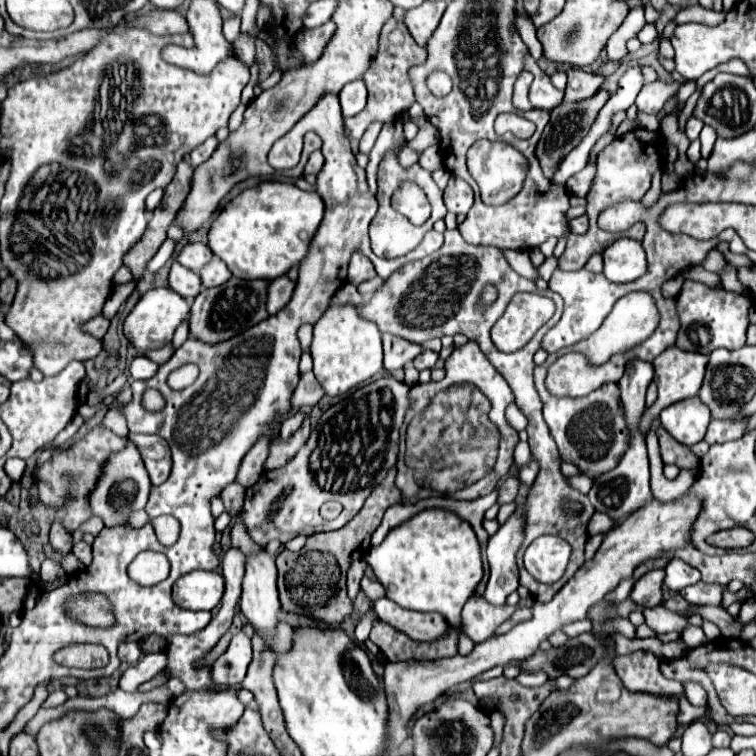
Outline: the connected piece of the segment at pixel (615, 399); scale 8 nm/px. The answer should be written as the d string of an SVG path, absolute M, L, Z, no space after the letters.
M549 354L547 360L535 368L535 386L543 402L543 416L545 422L551 430L551 436L557 442L559 454L563 462L573 462L577 464L587 476L597 476L603 472L613 470L619 460L623 458L625 450L629 448L629 430L625 426L625 416L623 416L623 406L619 398L619 384L609 382L603 384L601 388L593 390L591 394L583 398L555 398L549 396L545 390L545 372L547 366L555 360L557 354Z

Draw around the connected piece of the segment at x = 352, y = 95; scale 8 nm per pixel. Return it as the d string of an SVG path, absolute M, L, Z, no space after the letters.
M355 80L351 84L345 84L343 90L339 92L339 100L341 100L341 110L343 110L345 118L359 114L365 108L365 102L367 102L365 82Z

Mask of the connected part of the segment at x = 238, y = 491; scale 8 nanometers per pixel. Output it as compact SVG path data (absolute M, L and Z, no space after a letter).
M231 482L229 486L225 486L225 490L221 492L221 500L225 504L225 510L231 518L241 514L241 506L243 506L243 498L245 498L245 488L237 482Z

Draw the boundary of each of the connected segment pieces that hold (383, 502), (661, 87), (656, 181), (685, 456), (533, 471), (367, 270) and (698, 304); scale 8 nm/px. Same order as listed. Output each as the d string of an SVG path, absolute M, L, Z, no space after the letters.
M391 468L385 476L385 482L381 482L381 486L377 486L369 494L359 514L351 522L347 522L343 528L309 536L307 544L299 552L281 550L281 554L277 556L277 570L279 570L279 598L281 598L283 610L307 614L323 622L325 626L335 626L335 624L341 624L345 618L349 618L353 612L353 602L347 596L345 576L351 564L351 556L361 542L363 542L363 548L369 546L371 532L375 532L377 526L381 524L385 510L397 504L399 500L401 500L401 492L395 486L393 468Z
M663 82L647 84L647 88L641 90L641 94L637 96L637 108L647 114L657 114L663 108L665 100L673 96L675 92L677 92L675 82L673 84L663 84Z
M657 172L657 174L653 176L651 188L649 188L649 190L647 190L647 194L643 196L641 204L643 204L645 208L651 208L651 206L659 200L659 196L661 196L661 172Z
M659 426L657 436L659 436L659 444L661 444L663 464L675 464L679 468L697 468L699 466L699 458L687 446L683 446L675 438L671 438L671 434L665 428Z
M529 460L529 464L525 464L525 466L521 468L519 476L521 476L521 480L523 480L523 482L527 482L527 484L533 484L533 480L535 480L537 472L539 472L539 464L537 464L535 460Z
M353 254L351 264L349 264L349 282L355 284L355 286L359 286L361 282L371 280L375 276L377 274L375 274L375 268L369 262L369 258L365 258L363 254Z
M685 280L677 296L677 314L681 320L681 330L677 336L677 346L689 352L711 354L717 348L741 348L745 346L745 332L749 326L749 298L729 292L725 288L711 288L701 282Z

